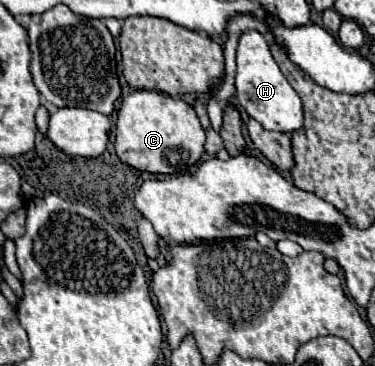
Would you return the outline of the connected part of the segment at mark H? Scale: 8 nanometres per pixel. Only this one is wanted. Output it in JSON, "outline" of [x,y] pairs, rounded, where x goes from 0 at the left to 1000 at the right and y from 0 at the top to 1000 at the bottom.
{"outline":[[[651,85],[629,139],[629,265],[661,320],[683,325],[715,358],[784,363],[805,347],[805,276],[725,161],[709,107],[688,85]]]}

